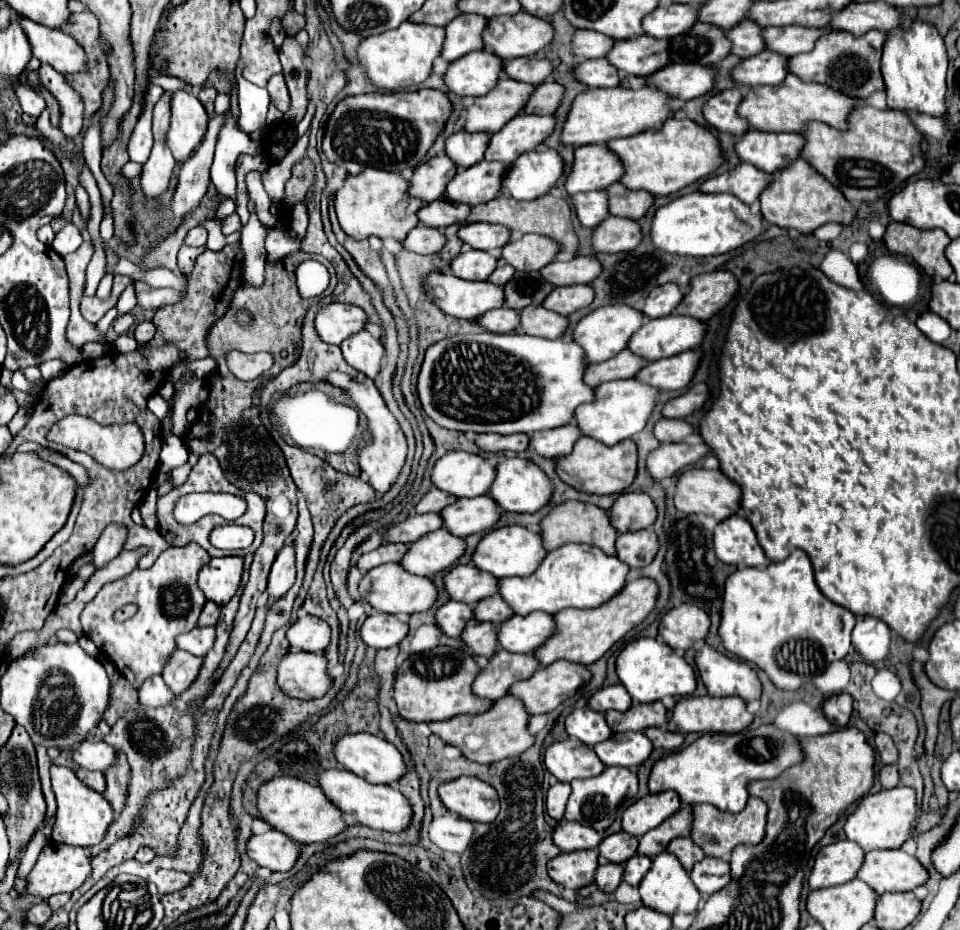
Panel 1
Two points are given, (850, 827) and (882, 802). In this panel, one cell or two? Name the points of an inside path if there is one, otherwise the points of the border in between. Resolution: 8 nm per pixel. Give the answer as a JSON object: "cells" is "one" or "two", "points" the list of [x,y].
{"cells":"one","points":[[869,821]]}

